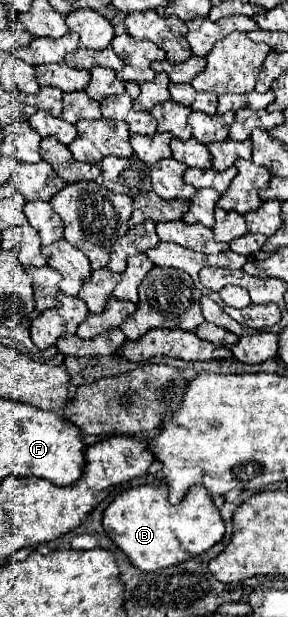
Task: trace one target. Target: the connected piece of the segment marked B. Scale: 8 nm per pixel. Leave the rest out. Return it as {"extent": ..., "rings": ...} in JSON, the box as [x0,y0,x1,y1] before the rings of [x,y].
{"extent":[103,483,225,571],"rings":[[[165,483],[131,487],[117,495],[115,501],[105,509],[103,527],[107,535],[139,571],[157,571],[177,565],[193,555],[201,555],[225,535],[221,513],[205,487],[193,485],[185,493],[183,503],[177,505],[169,503],[167,493],[169,487],[165,487]]]}

